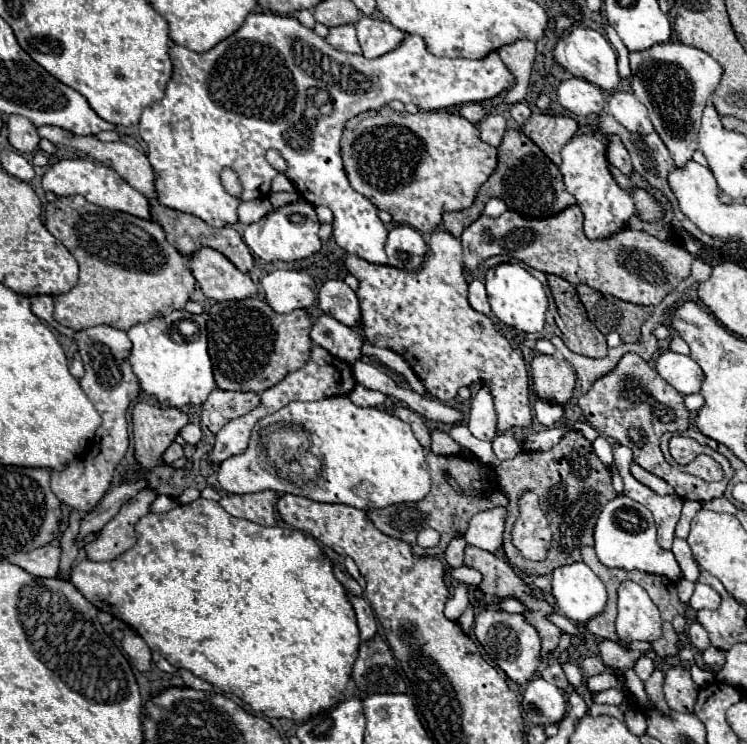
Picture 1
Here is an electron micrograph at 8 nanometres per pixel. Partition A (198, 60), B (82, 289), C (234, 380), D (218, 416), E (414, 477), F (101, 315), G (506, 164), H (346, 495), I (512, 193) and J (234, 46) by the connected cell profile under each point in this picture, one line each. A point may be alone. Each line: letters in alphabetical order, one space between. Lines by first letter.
A J
B F
C
D
E H
G I

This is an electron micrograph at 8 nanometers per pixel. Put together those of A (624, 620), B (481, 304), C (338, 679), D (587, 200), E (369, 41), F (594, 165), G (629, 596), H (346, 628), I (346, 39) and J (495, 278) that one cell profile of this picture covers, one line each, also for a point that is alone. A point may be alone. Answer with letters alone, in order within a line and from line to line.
A G
B
C H
D F
E
I
J

